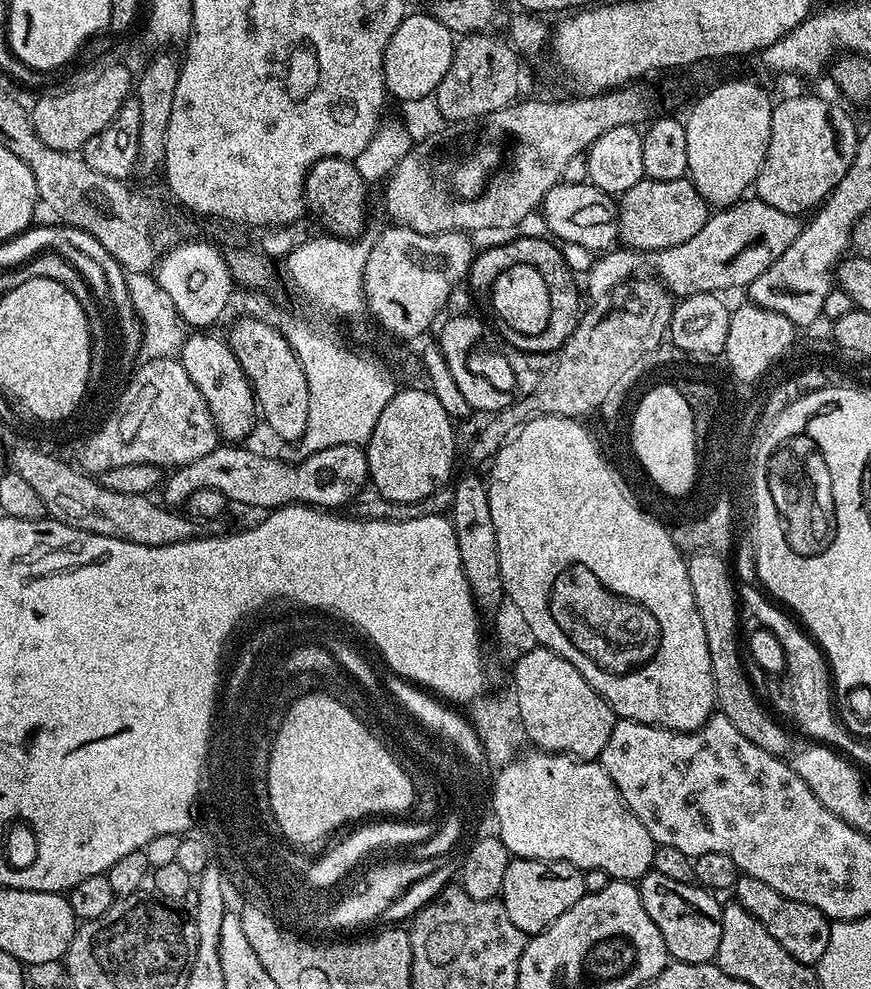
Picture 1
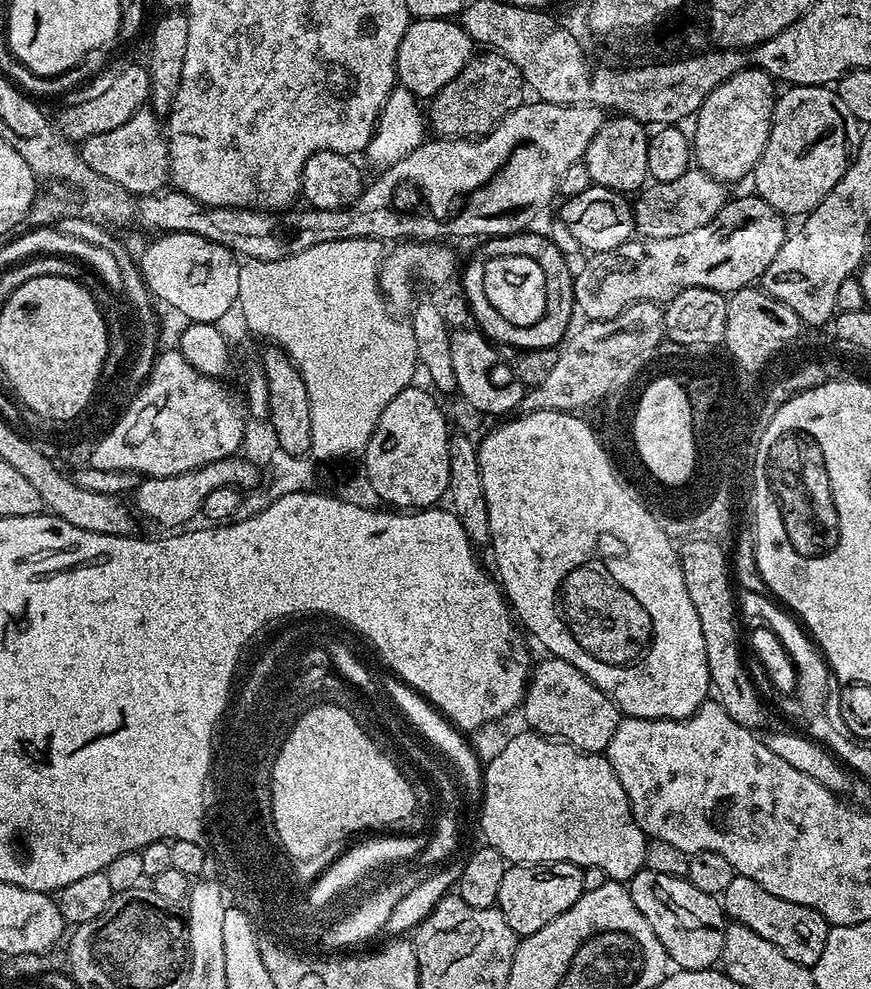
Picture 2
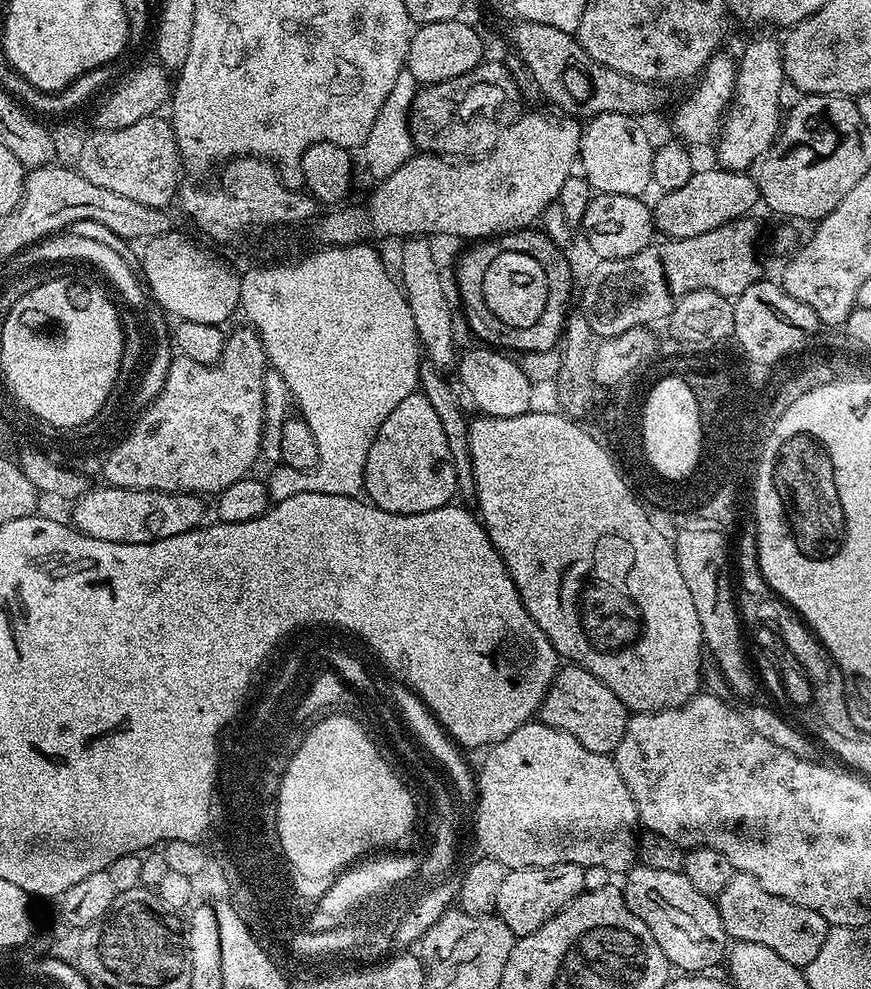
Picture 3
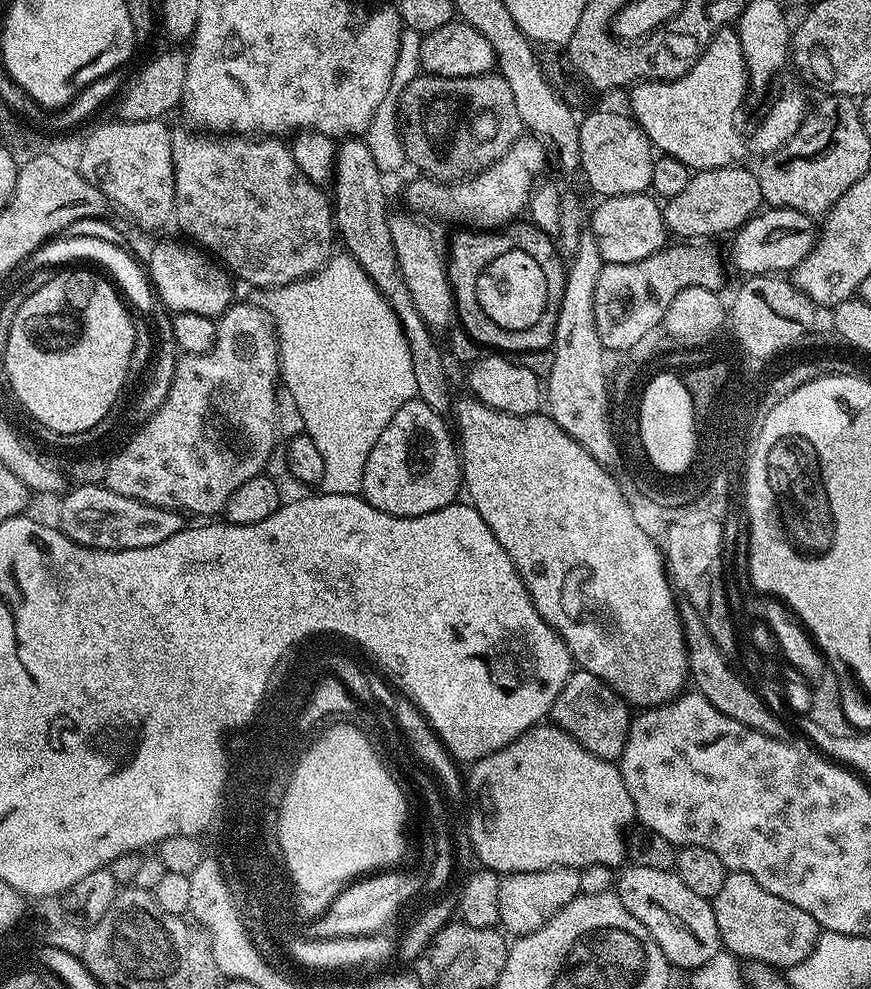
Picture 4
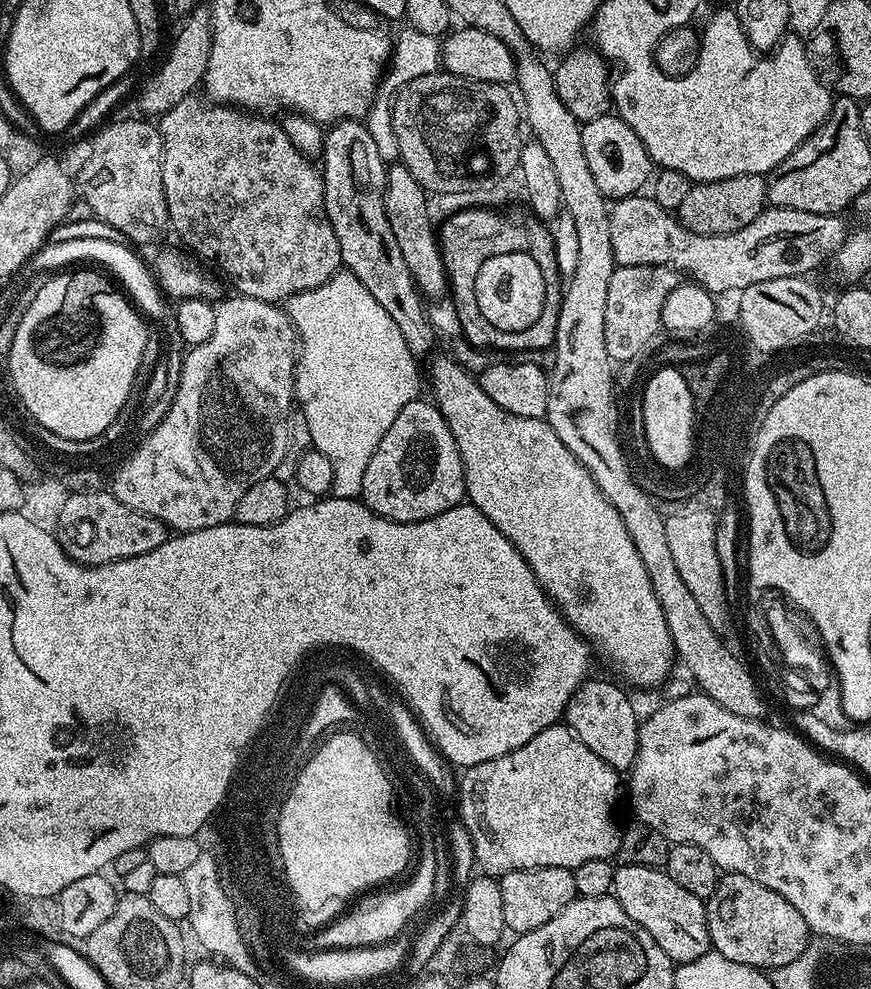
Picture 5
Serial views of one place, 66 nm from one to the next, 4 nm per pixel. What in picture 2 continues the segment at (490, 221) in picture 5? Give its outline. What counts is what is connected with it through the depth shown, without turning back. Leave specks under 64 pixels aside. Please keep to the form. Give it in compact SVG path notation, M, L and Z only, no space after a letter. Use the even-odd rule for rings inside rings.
M525 230L516 232L513 236L494 236L485 239L481 243L484 245L469 258L468 265L465 268L463 265L462 268L462 276L464 272L462 295L468 301L468 309L472 312L473 321L479 322L480 319L488 320L496 316L494 306L490 306L490 298L486 298L486 286L484 285L486 266L489 262L503 256L521 256L522 258L534 258L534 262L538 262L538 266L542 266L542 274L546 278L546 310L540 321L532 328L499 326L500 328L487 329L486 332L489 341L495 342L497 345L509 344L510 347L520 348L519 350L524 352L556 348L569 335L568 323L572 320L572 312L574 316L577 311L576 299L574 298L574 268L568 265L571 264L569 257L557 248L548 234L543 231L542 233L532 231Z

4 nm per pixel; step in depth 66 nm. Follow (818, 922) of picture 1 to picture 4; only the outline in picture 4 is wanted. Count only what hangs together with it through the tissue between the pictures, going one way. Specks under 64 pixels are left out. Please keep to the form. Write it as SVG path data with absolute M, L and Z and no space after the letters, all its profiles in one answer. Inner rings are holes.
M729 871L722 890L718 890L710 903L721 945L744 962L770 964L777 970L790 969L812 953L822 931L806 910L798 910L798 906L778 898L778 894L770 894L770 890L758 886L749 872Z

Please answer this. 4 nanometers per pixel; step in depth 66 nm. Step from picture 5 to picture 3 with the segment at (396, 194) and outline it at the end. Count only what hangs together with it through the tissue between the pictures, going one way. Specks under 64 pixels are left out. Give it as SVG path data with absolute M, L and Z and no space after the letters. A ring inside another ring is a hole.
M408 238L400 248L400 276L399 283L405 300L410 306L410 314L414 318L416 338L427 363L435 368L447 370L458 360L458 349L454 342L454 334L450 323L454 308L448 305L448 296L444 293L444 280L440 277L440 268L436 265L436 256L427 239Z

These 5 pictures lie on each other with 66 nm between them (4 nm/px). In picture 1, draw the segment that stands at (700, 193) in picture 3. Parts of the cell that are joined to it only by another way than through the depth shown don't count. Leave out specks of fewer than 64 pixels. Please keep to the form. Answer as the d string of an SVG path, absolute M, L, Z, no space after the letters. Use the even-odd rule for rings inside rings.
M639 180L630 190L626 190L618 200L618 215L620 217L619 243L623 247L631 248L637 252L659 252L662 248L678 246L702 226L706 226L710 215L710 205L698 194L692 181L671 180L658 182L657 180Z

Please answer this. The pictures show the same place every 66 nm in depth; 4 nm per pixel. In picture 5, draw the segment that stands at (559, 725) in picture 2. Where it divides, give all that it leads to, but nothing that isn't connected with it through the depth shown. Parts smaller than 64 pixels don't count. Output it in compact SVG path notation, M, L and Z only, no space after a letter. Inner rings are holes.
M589 678L581 684L564 708L563 723L602 762L617 770L628 770L638 752L638 734L641 721L636 720L636 708L628 701L628 696L619 688L619 683Z

